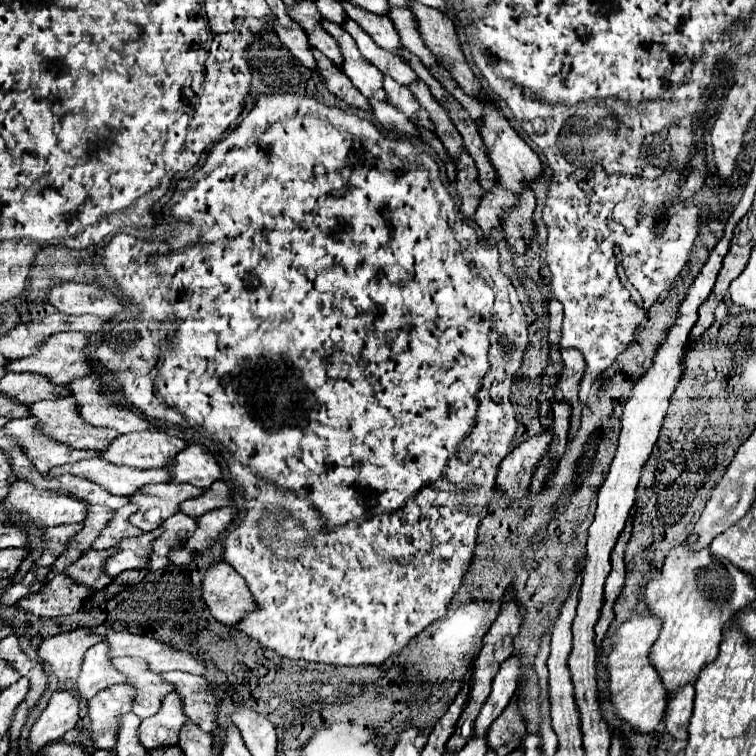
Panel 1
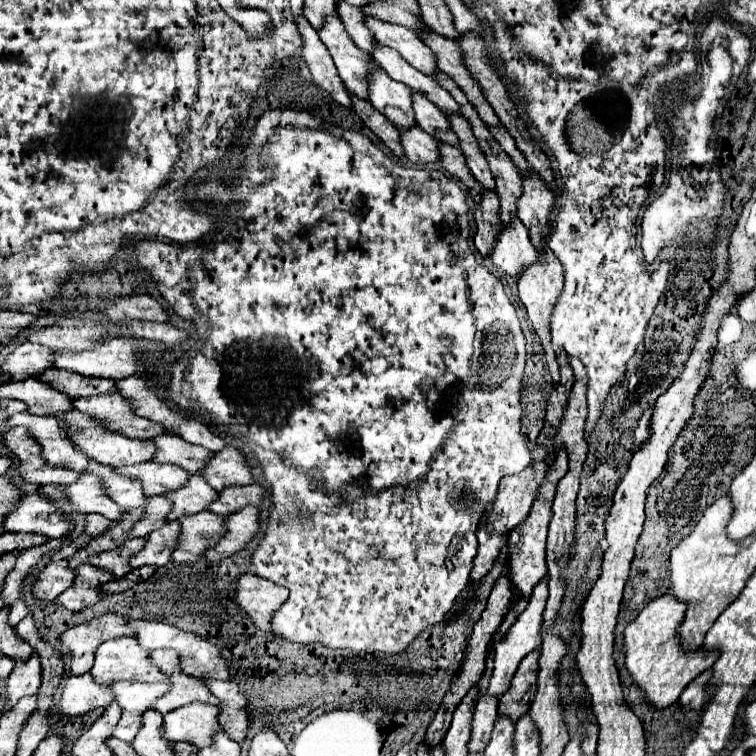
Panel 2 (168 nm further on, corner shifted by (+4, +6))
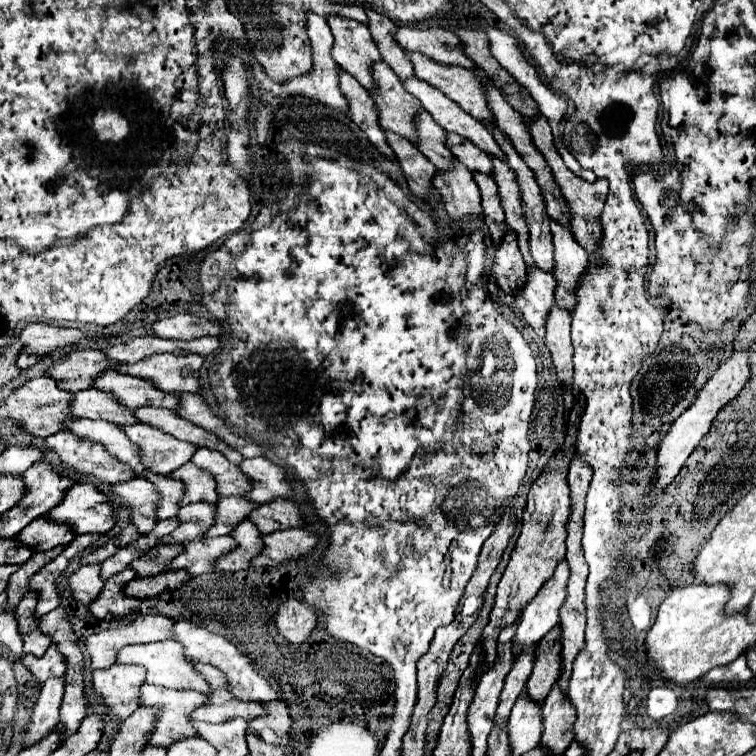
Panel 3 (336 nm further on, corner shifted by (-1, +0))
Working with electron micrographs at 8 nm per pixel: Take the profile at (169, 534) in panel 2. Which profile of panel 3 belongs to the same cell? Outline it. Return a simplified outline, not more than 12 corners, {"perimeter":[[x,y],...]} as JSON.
{"perimeter":[[233,536],[183,544],[171,568],[191,576],[215,572],[215,560],[237,548]]}

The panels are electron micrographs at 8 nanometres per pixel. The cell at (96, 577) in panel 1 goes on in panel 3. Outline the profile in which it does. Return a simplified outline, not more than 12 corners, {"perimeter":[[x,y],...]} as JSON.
{"perimeter":[[157,544],[131,564],[137,576],[157,576],[181,554],[181,544]]}

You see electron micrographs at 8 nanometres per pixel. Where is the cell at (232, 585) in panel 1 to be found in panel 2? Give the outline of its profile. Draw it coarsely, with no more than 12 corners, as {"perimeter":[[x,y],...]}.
{"perimeter":[[252,572],[238,576],[238,608],[260,630],[288,590]]}

